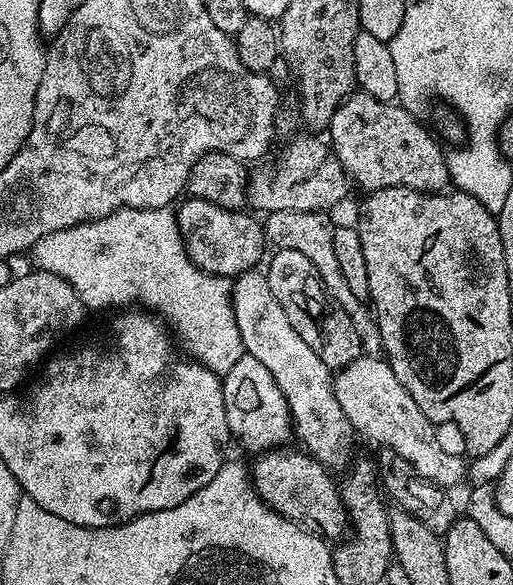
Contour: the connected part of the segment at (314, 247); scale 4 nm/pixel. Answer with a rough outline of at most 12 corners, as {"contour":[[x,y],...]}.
{"contour":[[300,208],[266,213],[266,239],[313,262],[327,295],[349,314],[363,352],[383,350],[374,311],[341,275],[333,221]]}

